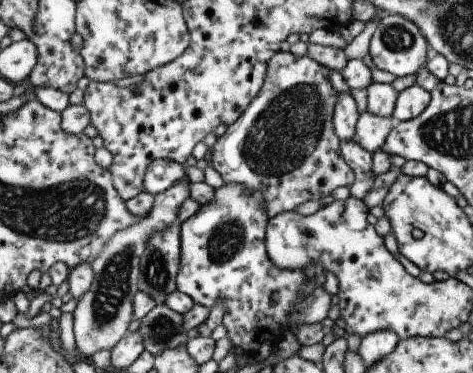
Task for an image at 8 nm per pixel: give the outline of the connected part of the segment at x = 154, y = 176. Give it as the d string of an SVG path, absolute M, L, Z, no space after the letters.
M155 159L149 163L142 175L142 192L156 195L166 191L174 183L190 183L184 165L168 159Z

